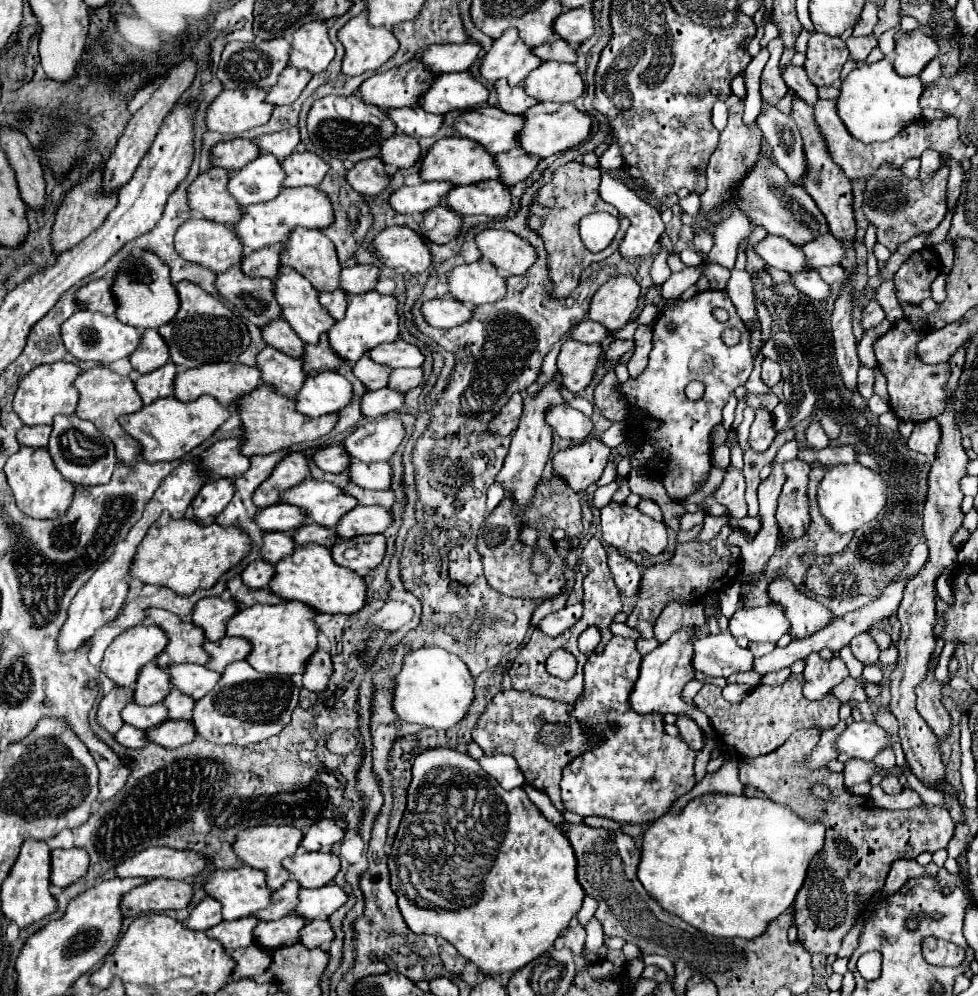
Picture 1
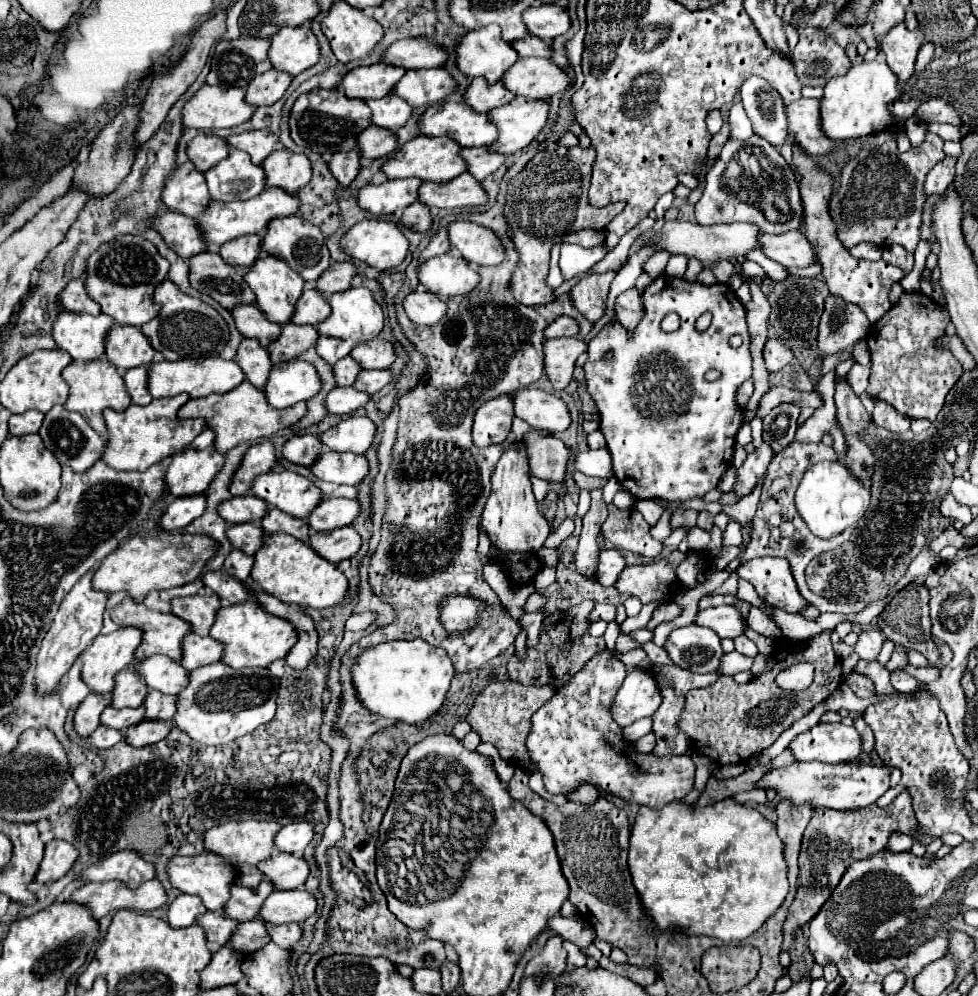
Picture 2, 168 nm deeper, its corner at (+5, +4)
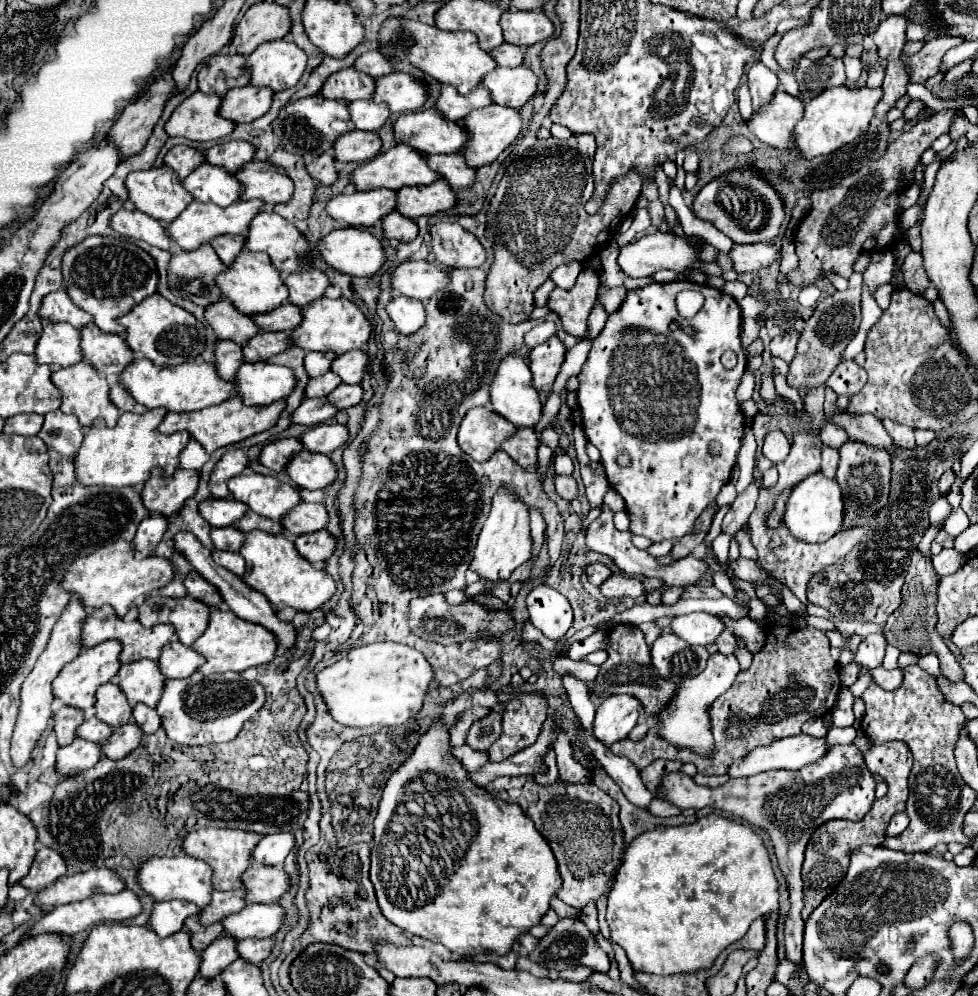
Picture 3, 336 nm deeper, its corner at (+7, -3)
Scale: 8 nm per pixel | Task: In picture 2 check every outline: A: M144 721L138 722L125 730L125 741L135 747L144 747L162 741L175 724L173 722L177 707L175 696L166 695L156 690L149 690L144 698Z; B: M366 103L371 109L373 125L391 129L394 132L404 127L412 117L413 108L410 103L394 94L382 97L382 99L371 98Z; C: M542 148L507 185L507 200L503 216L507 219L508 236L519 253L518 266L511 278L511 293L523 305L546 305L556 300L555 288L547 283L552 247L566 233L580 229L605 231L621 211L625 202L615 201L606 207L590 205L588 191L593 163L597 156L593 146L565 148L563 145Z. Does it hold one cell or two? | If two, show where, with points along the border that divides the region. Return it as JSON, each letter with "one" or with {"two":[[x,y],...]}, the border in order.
{"A":{"two":[[144,718],[158,719],[172,720]]},"B":"one","C":"one"}

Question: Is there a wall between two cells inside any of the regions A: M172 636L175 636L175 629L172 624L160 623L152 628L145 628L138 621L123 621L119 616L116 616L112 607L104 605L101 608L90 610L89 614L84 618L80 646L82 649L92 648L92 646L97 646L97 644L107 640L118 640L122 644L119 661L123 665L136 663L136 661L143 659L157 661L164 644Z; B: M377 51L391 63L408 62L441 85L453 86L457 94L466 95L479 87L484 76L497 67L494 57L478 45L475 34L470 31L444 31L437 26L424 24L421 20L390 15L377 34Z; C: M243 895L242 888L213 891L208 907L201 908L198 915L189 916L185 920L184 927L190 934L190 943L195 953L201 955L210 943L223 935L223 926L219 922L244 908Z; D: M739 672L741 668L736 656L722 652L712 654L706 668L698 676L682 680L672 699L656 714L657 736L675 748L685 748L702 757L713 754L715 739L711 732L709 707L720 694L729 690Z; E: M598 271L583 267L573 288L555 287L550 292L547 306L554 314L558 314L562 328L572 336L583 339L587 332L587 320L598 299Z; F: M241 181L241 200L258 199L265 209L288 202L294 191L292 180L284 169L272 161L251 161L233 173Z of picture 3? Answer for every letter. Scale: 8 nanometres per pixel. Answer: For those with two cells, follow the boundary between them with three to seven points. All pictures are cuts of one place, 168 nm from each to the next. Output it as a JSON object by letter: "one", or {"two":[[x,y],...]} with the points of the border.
{"A":"one","B":"one","C":{"two":[[197,915],[204,925],[214,922],[218,923]]},"D":"one","E":"one","F":"one"}

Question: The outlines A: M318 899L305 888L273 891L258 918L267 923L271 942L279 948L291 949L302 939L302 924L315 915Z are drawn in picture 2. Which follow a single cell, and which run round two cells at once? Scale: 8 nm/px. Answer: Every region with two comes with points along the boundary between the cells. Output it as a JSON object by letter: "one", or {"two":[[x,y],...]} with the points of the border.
{"A":{"two":[[267,924],[297,922],[301,925]]}}

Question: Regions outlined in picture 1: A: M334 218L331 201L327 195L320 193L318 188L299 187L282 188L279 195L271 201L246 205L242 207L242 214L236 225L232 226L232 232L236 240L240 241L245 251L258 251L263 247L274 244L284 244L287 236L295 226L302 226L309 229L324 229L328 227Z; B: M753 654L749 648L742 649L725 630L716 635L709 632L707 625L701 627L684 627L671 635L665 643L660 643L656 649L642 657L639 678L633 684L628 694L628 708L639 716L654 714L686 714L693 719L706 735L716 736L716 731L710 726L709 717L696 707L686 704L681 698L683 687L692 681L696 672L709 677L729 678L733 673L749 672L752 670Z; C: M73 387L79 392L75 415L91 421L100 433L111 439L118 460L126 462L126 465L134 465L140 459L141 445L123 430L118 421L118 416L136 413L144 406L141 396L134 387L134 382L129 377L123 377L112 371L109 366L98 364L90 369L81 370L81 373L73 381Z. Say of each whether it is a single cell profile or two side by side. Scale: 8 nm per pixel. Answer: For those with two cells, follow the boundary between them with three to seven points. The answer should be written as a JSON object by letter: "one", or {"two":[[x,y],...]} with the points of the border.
{"A":"one","B":{"two":[[708,633],[700,633],[696,630],[691,635],[690,664],[696,671]]},"C":"one"}

